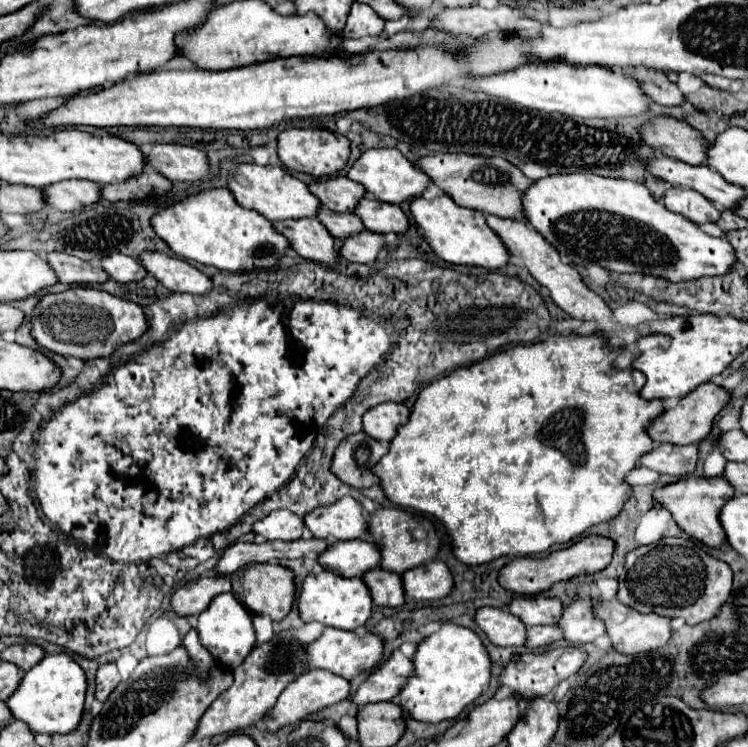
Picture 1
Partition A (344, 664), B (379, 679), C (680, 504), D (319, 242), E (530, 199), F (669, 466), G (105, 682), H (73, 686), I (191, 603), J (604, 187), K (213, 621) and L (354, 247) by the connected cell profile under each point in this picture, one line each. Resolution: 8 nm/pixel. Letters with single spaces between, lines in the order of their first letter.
A
B
C
D
E J
F
G
H
I
K
L

